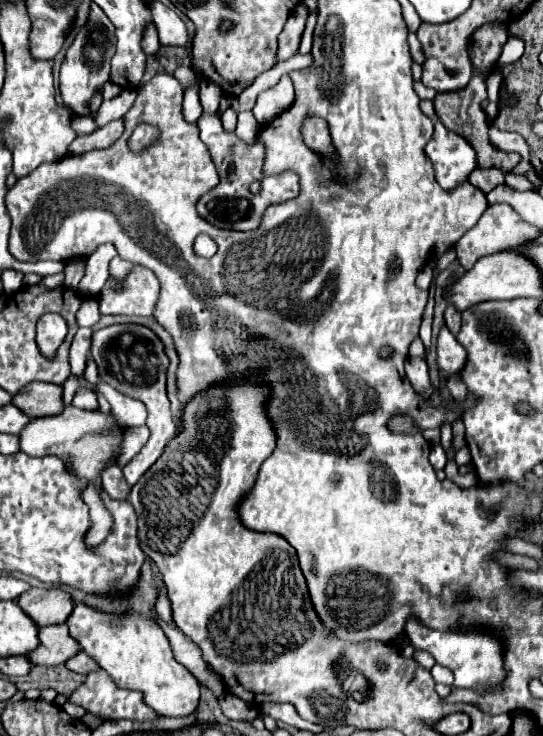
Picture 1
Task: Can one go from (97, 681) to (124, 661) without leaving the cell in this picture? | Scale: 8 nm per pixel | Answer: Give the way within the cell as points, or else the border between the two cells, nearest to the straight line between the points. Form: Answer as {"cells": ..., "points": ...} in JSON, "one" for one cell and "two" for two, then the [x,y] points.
{"cells":"two","points":[[99,669],[104,669],[108,672],[112,680],[120,688],[141,692],[144,704],[156,712],[158,717]]}

